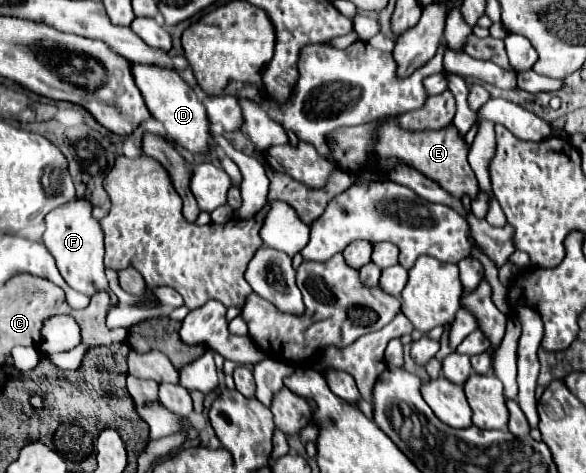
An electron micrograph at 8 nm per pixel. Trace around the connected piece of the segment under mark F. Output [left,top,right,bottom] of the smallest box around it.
[44,198,118,303]

